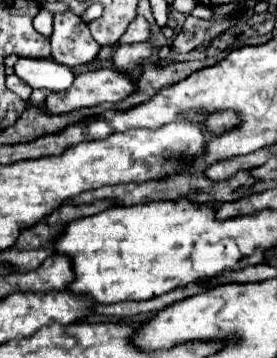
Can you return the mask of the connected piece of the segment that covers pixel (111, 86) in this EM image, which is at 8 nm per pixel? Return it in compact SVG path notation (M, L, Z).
M100 67L96 71L76 75L70 89L48 95L46 109L50 113L72 113L76 109L96 107L100 103L118 103L136 91L138 85L132 81L130 75L120 73L112 67Z

